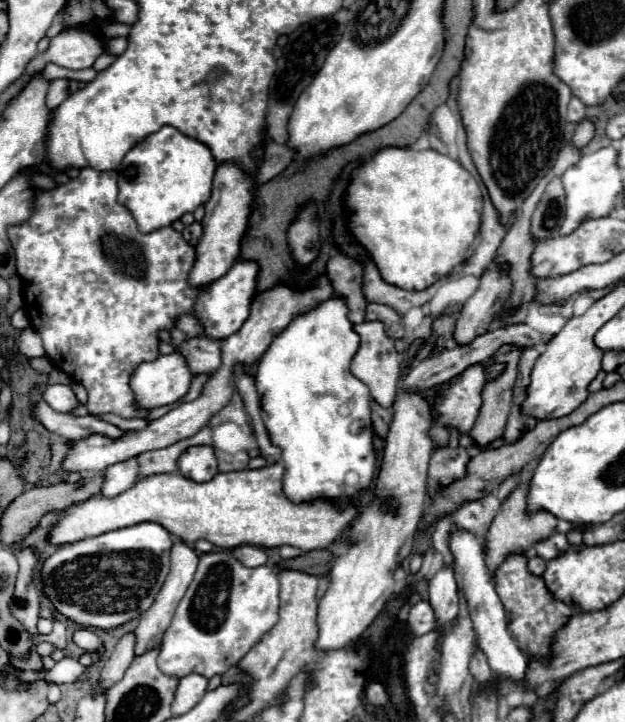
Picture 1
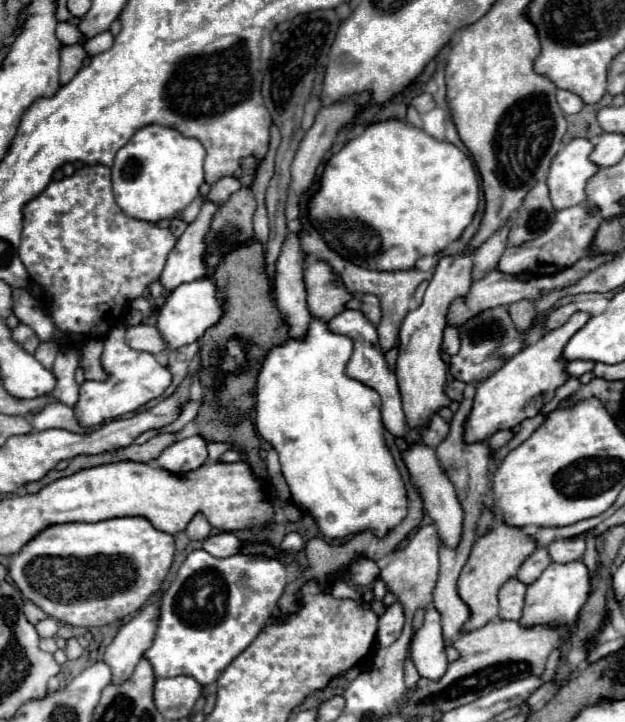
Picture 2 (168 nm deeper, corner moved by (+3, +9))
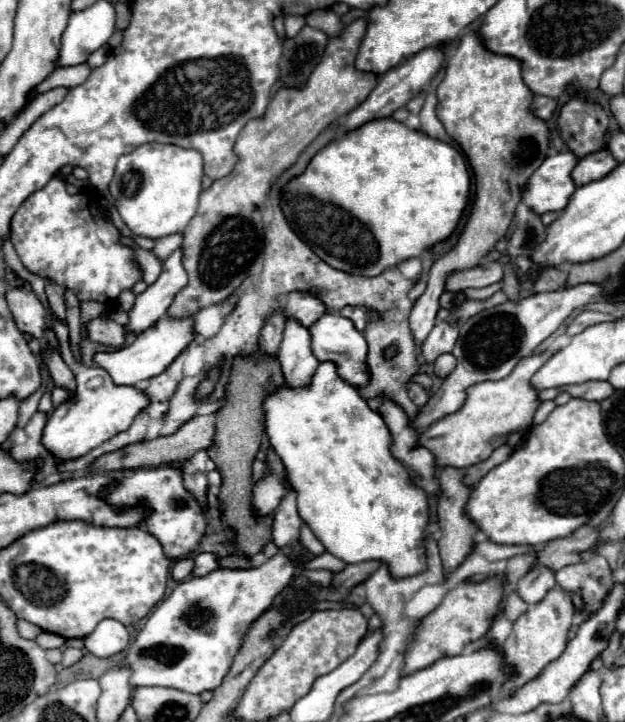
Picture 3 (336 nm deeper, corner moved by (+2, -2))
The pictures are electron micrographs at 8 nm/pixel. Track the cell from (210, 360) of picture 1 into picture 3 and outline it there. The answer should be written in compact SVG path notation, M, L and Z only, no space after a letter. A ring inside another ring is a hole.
M97 317L89 323L87 331L89 331L89 339L95 343L101 343L101 345L107 345L113 349L119 349L125 345L127 331L125 331L125 327L117 325L113 319Z

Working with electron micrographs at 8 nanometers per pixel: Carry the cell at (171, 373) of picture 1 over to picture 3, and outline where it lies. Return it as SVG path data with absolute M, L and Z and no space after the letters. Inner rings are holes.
M51 311L47 313L47 319L55 327L55 335L61 345L61 357L65 359L65 363L69 365L69 369L75 375L77 391L75 391L73 403L65 403L53 411L53 415L49 417L49 421L43 429L41 443L59 459L75 459L75 457L87 455L91 449L95 449L99 443L111 439L113 435L127 431L127 427L131 427L133 419L143 409L149 407L151 399L145 391L141 391L137 387L115 385L111 375L107 375L107 371L103 371L101 367L85 367L85 365L77 363L69 344L68 326L64 325L63 321L57 315L53 315Z

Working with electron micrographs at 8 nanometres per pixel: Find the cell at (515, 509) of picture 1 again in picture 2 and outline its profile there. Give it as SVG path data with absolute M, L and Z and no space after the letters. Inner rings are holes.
M500 524L496 530L488 532L486 536L482 536L474 542L472 554L470 554L470 558L468 558L466 566L462 568L460 578L456 582L458 596L470 608L470 618L462 626L462 632L478 630L484 624L488 624L490 620L498 618L498 590L500 590L500 586L506 580L516 576L518 568L522 566L526 556L530 556L530 552L534 552L534 548L536 548L536 544L530 536L522 534L520 528L510 528L508 524Z

